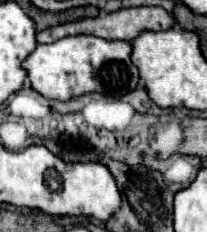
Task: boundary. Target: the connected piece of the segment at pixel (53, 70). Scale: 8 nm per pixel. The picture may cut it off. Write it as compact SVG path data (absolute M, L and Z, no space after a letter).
M67 36L51 44L39 44L21 66L35 92L61 102L89 92L103 92L105 96L121 98L135 90L139 82L139 72L131 64L131 44L97 36Z

